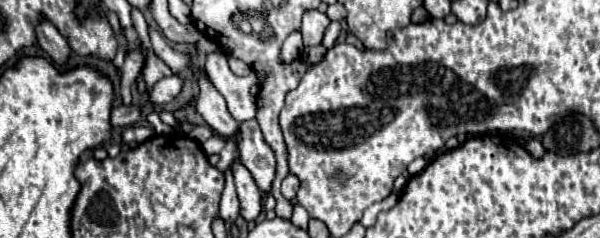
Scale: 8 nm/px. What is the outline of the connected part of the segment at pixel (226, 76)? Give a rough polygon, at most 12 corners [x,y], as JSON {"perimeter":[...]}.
{"perimeter":[[206,55],[206,73],[236,121],[256,115],[253,85],[266,74],[238,77],[224,55]]}

